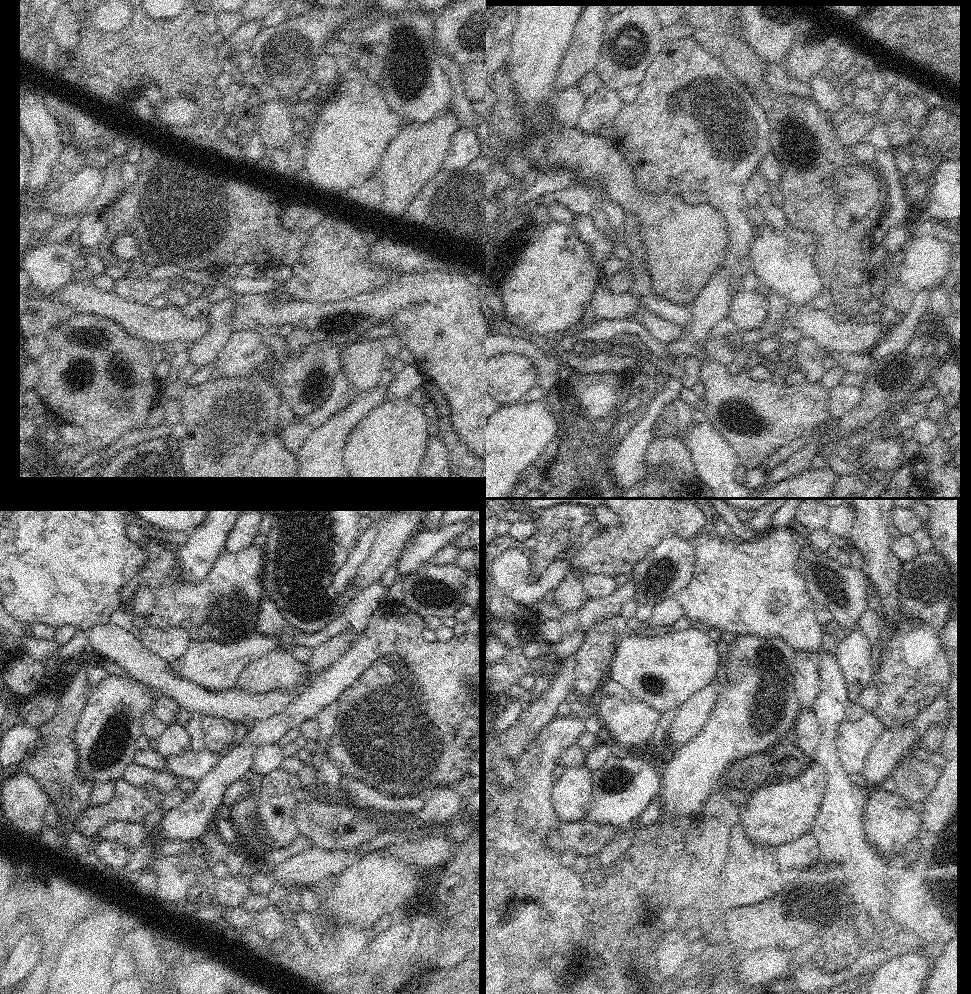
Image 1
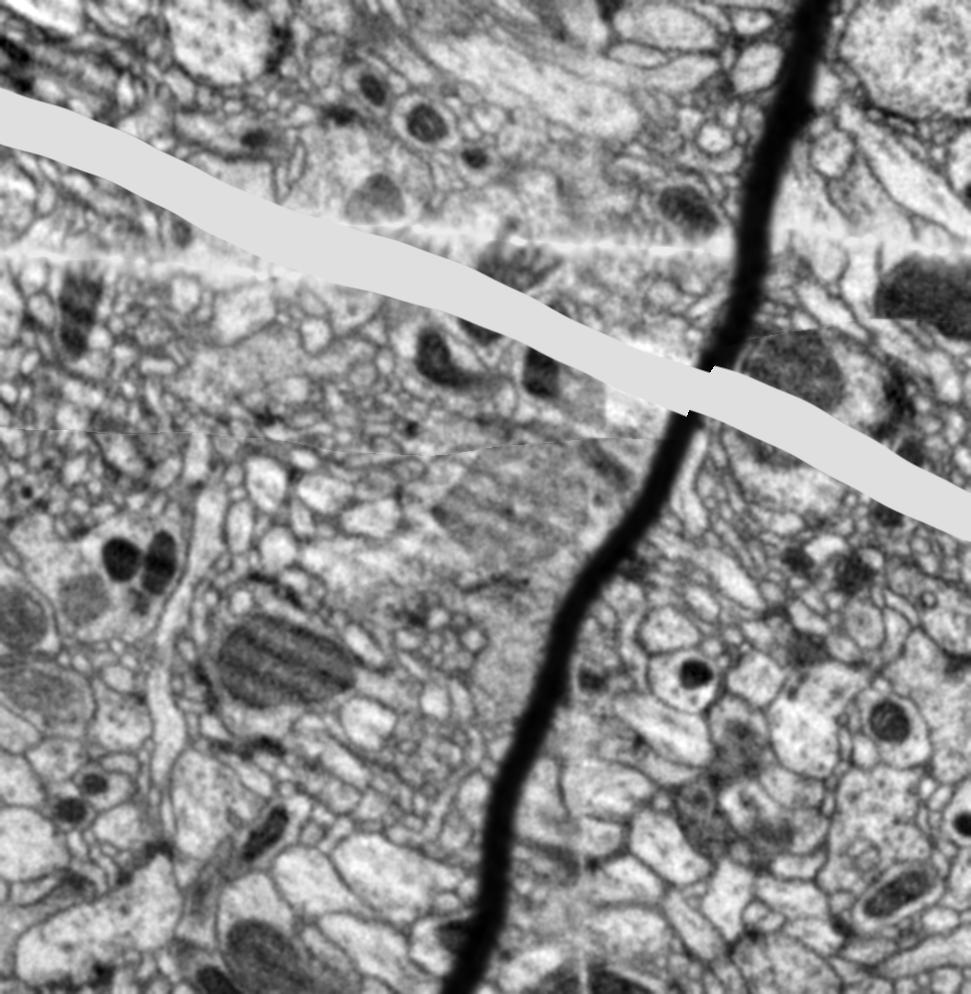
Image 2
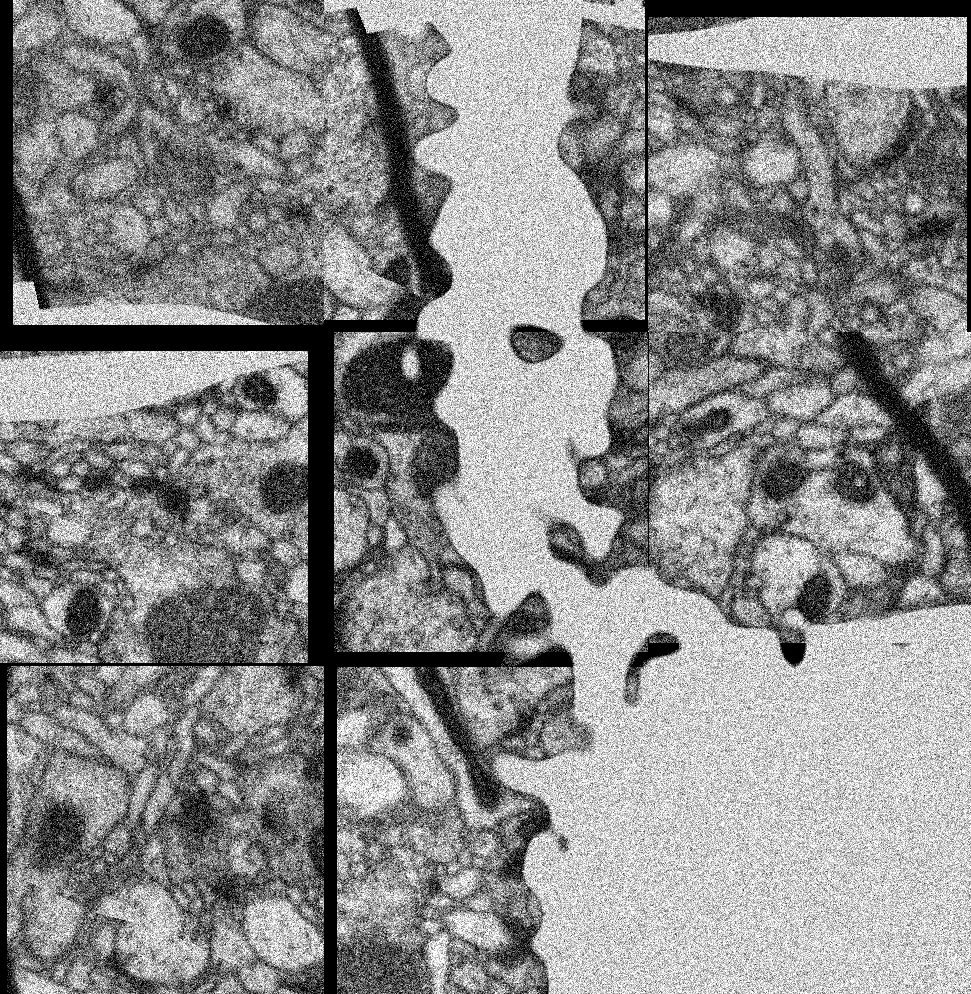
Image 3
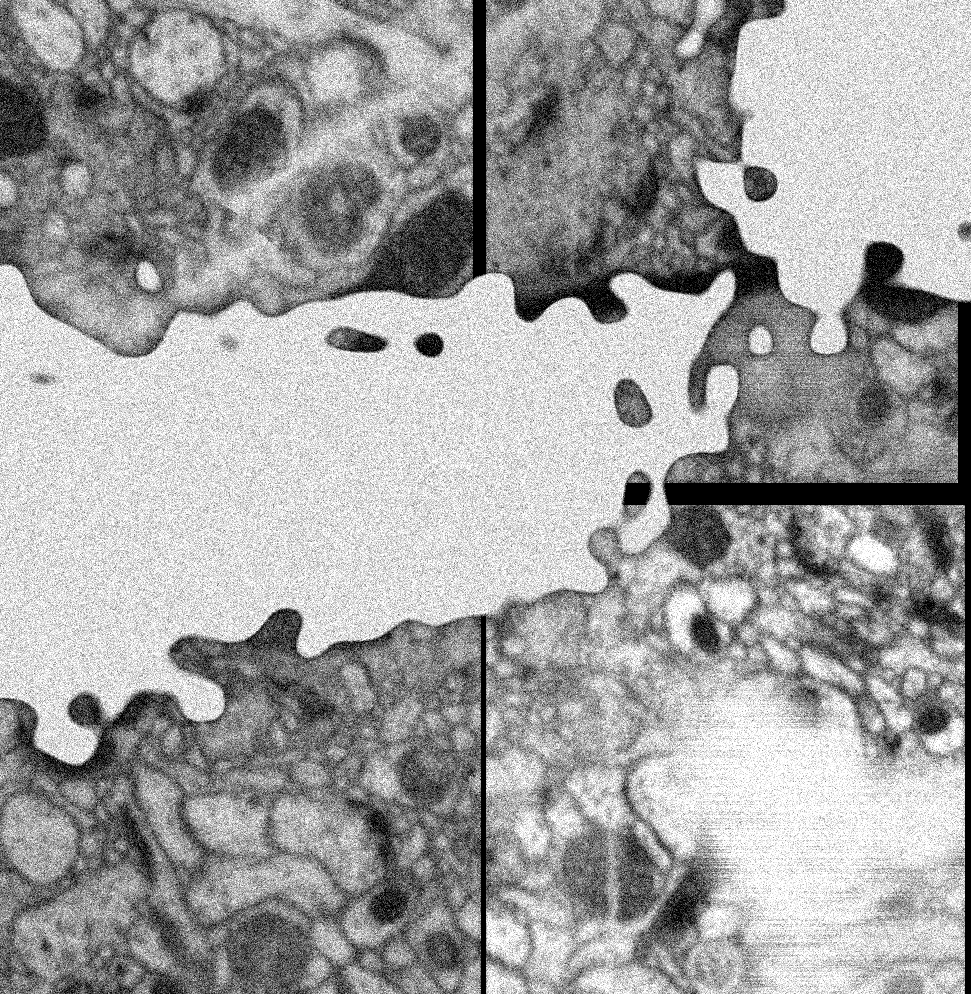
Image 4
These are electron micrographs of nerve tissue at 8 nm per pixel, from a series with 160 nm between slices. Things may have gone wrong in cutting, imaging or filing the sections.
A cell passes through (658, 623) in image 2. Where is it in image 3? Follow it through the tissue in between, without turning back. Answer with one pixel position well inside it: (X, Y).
(255, 425)

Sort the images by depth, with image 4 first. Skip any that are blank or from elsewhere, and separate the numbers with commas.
4, 3, 1, 2

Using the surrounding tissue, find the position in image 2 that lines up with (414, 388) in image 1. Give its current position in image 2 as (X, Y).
(85, 873)

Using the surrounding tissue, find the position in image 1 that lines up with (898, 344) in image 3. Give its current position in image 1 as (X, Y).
(913, 841)

